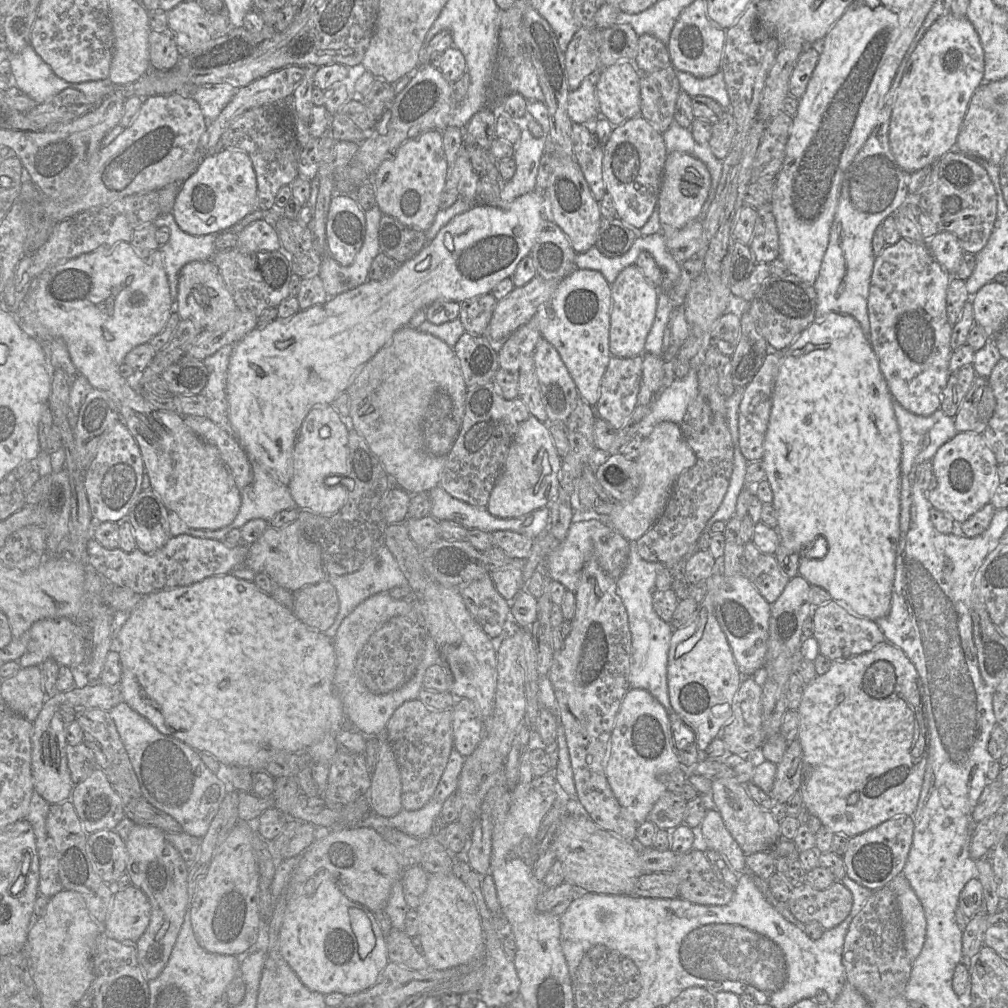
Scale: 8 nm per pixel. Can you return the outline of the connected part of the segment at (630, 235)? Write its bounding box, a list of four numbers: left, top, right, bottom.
[595,217,642,257]

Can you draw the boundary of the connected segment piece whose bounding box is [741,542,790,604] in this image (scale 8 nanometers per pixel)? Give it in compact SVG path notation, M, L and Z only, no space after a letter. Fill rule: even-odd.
M753 542L744 544L744 553L741 558L741 574L750 580L769 604L778 599L790 579L781 571L775 555L760 551Z

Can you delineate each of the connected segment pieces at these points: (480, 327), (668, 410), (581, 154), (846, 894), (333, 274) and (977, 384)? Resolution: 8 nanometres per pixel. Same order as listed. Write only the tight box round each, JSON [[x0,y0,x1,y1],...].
[[459,293,497,335],[637,367,698,438],[572,124,606,202],[787,881,853,930],[319,204,383,297],[954,375,996,434]]

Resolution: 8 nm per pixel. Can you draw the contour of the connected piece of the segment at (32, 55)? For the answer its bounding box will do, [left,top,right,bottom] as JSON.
[2,45,78,104]

